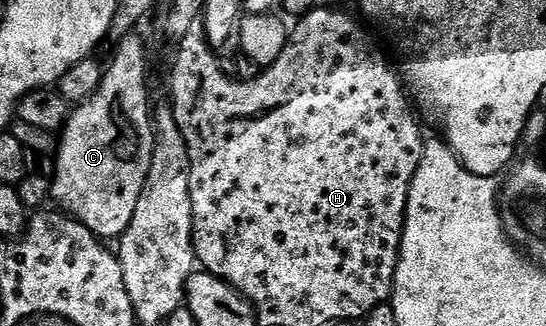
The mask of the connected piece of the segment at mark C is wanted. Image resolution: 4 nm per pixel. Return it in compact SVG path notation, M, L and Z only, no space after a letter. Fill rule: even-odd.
M139 34L121 38L116 60L103 72L100 87L69 114L63 131L58 135L56 176L51 176L51 198L61 203L71 218L87 225L101 240L119 240L138 209L138 197L146 185L152 164L152 146L156 143L154 115L148 111L148 55Z

